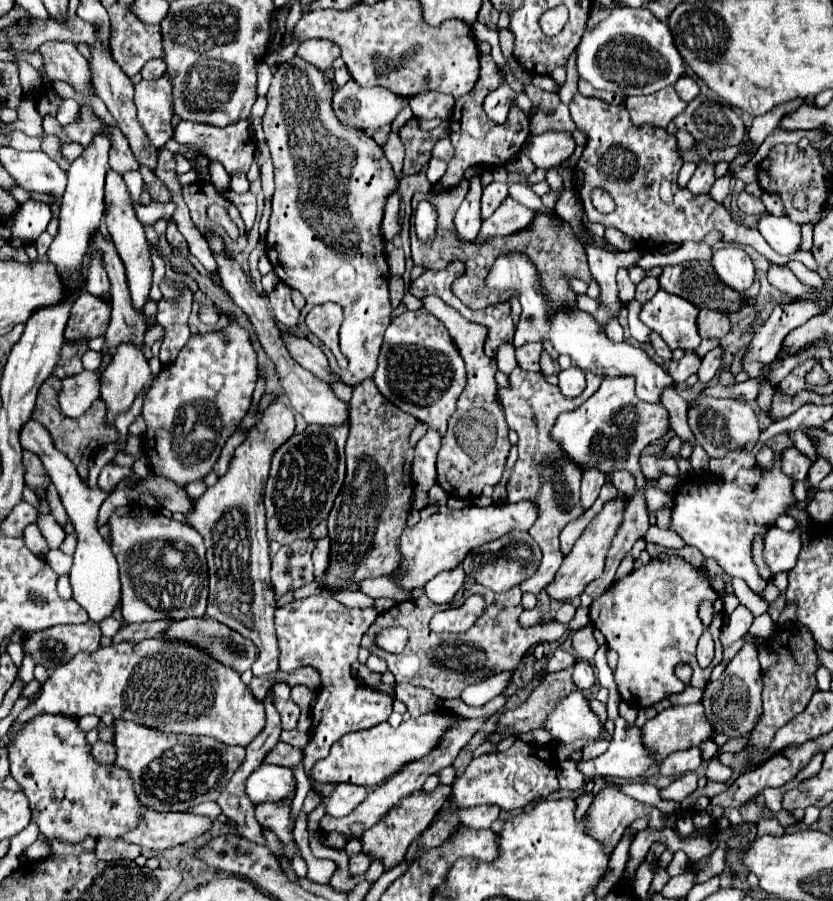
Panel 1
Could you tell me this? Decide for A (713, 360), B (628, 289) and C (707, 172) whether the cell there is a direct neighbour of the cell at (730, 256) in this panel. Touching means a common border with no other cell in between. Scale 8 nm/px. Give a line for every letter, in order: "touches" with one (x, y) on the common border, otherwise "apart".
A: apart
B: apart
C: apart

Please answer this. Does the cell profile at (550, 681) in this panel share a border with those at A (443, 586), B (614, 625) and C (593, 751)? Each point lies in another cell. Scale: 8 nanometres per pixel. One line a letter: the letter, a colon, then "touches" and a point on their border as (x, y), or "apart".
A: apart
B: apart
C: apart

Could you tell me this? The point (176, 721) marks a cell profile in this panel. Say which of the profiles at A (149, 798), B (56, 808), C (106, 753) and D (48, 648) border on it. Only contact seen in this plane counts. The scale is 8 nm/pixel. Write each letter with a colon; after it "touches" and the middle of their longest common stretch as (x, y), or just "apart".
A: touches (154, 728)
B: touches (50, 713)
C: apart
D: touches (75, 655)

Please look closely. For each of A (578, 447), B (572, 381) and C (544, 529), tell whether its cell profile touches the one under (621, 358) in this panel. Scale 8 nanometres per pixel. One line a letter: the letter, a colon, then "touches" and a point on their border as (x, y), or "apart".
A: touches (634, 388)
B: touches (579, 367)
C: touches (594, 373)

